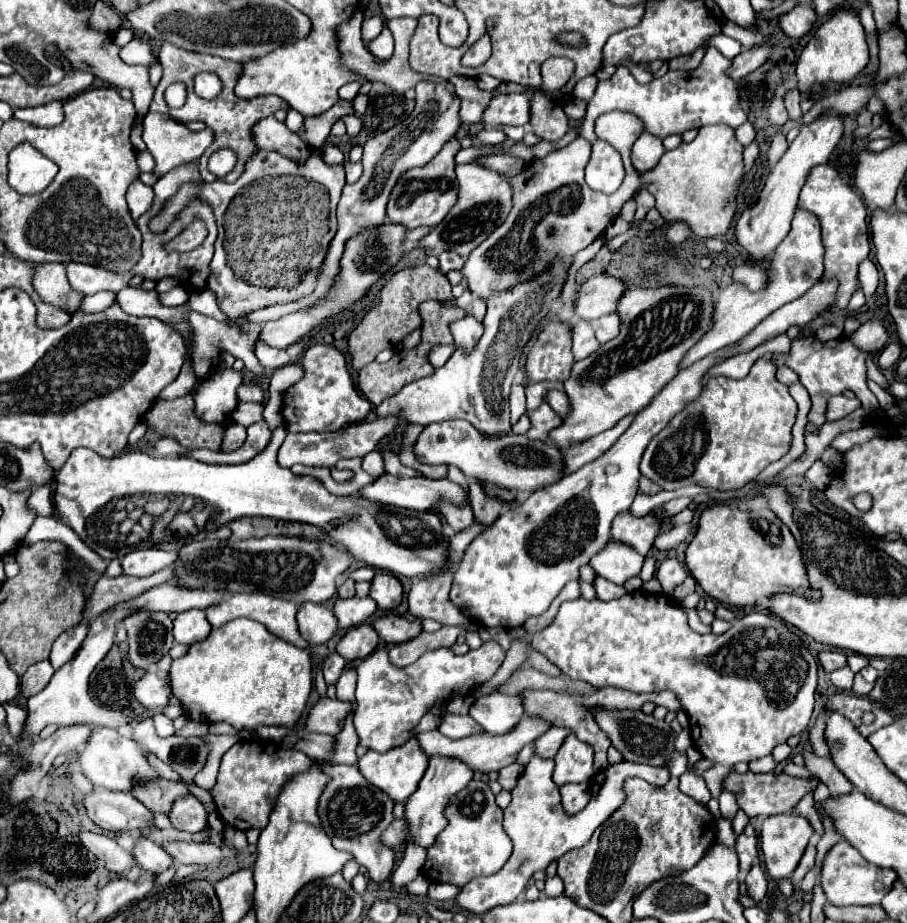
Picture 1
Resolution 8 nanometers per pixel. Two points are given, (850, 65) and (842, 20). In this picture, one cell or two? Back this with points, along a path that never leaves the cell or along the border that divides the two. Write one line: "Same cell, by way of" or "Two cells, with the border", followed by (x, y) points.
Same cell, by way of (846, 59), (850, 31)

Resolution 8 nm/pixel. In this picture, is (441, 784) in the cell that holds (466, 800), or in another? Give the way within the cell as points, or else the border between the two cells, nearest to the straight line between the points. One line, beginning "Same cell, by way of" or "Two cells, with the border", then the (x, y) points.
Two cells, with the border (425, 849), (428, 849), (434, 843), (436, 836), (447, 826), (444, 812), (450, 798), (464, 790), (473, 779)

